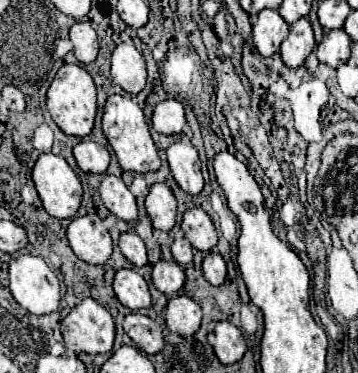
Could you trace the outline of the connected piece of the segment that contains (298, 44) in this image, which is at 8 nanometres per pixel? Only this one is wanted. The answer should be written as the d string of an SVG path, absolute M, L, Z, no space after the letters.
M301 18L289 28L289 36L283 40L281 60L287 68L299 68L303 66L305 58L311 54L313 48L315 48L315 38L311 24L307 18Z

